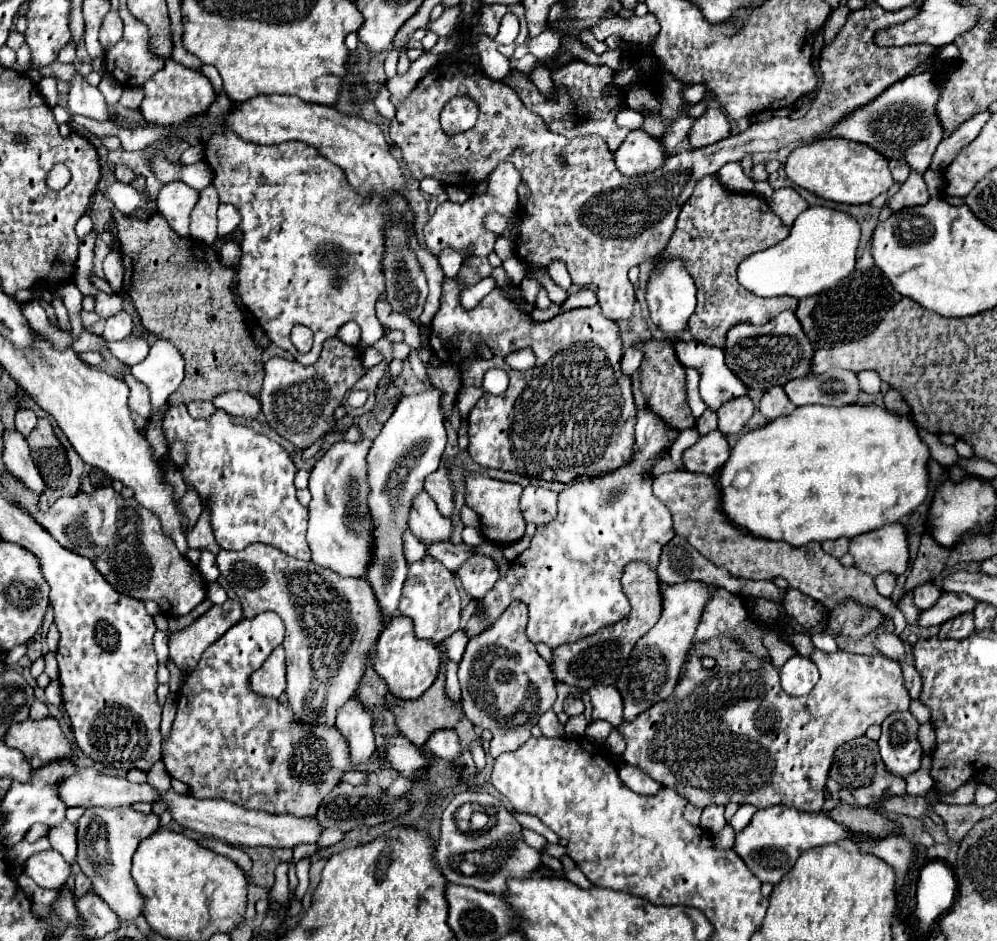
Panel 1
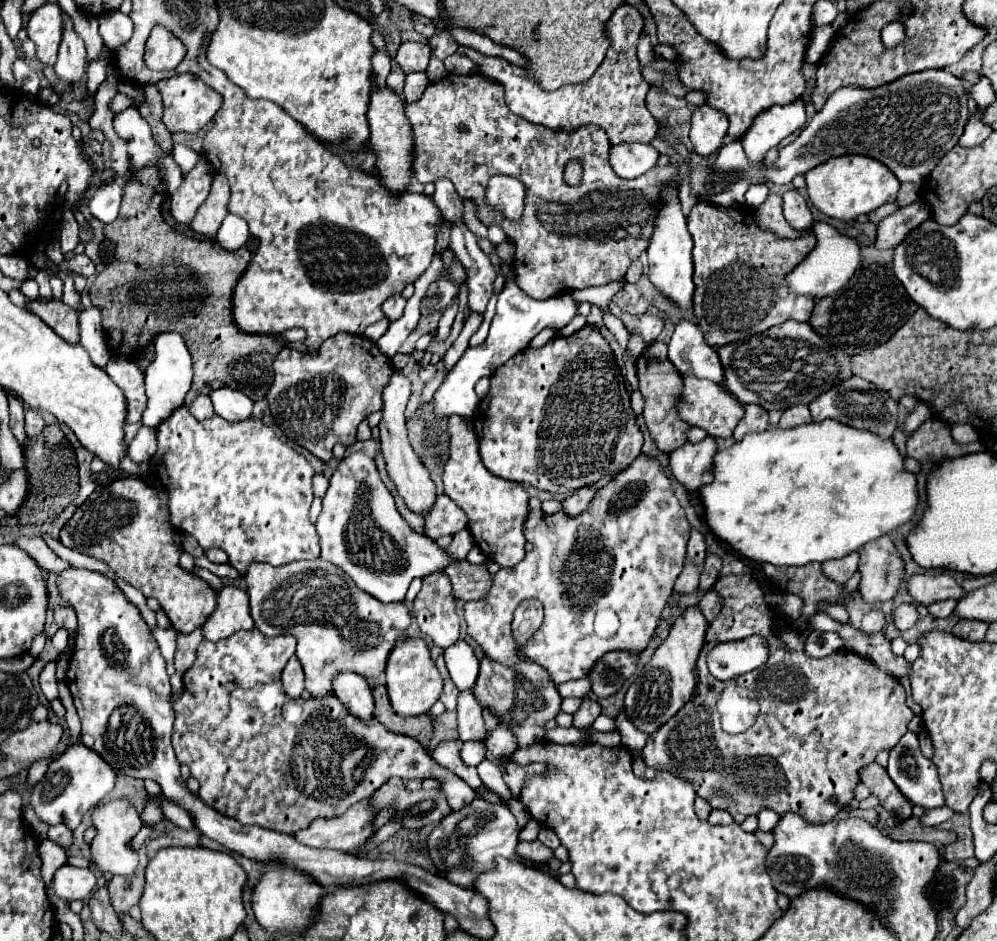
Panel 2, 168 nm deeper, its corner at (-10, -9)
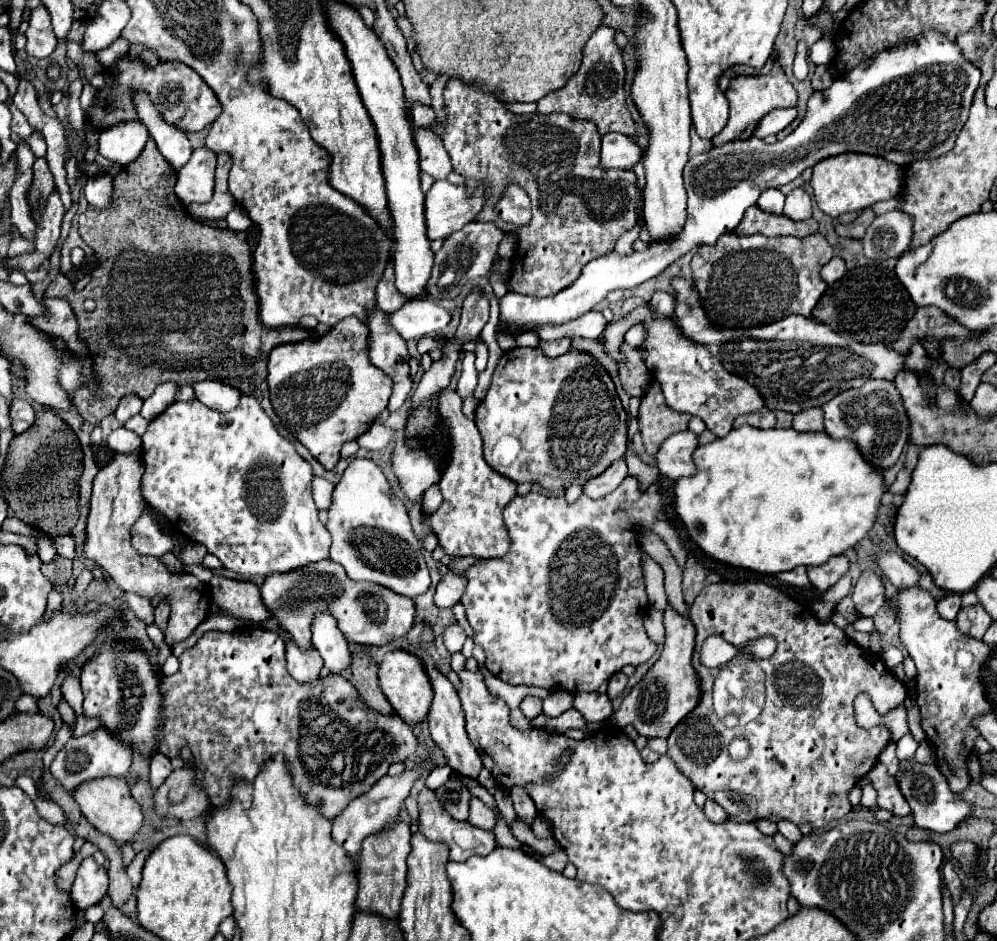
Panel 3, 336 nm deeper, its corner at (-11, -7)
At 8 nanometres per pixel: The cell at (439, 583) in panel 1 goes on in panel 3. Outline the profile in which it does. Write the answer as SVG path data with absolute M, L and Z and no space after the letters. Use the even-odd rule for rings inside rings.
M451 623L451 625L445 629L445 633L443 633L445 647L447 647L447 651L451 651L451 653L461 651L465 639L467 639L467 635L465 635L465 631L463 631L457 623Z

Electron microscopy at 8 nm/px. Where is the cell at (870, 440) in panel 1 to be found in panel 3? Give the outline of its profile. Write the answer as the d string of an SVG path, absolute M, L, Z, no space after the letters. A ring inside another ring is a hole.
M743 425L743 427L731 429L721 439L701 443L693 453L693 463L697 467L695 475L683 477L683 479L675 481L675 485L673 485L675 515L683 523L689 539L705 555L713 557L715 561L721 561L721 563L731 565L731 567L749 569L749 571L755 571L755 573L761 573L761 575L777 575L781 571L795 569L797 565L805 565L805 567L821 565L829 557L841 555L843 551L851 549L855 543L859 543L871 531L871 527L875 523L875 513L877 513L877 507L879 507L879 499L883 495L883 475L881 475L881 471L875 469L871 463L867 463L863 459L863 455L855 447L855 443L851 443L849 439L835 441L827 433L799 433L795 429L777 429L777 427L775 429L755 429L751 425Z

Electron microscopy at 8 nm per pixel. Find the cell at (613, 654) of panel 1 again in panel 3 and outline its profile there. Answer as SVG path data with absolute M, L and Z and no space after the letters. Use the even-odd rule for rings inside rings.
M619 671L619 673L615 673L615 675L611 677L609 687L607 687L607 695L609 695L611 699L615 699L619 693L623 693L625 687L627 687L627 675Z

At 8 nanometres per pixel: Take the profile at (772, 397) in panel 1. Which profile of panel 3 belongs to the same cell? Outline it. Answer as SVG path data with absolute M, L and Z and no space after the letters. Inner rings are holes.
M809 409L801 411L793 419L795 431L825 431L823 427L823 411L821 409Z

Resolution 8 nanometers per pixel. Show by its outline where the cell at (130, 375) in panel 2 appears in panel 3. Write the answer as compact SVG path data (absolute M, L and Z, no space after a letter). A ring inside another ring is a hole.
M125 395L119 401L117 409L115 409L115 419L119 423L127 423L133 415L137 415L141 411L141 403L143 403L141 397L137 397L137 395Z

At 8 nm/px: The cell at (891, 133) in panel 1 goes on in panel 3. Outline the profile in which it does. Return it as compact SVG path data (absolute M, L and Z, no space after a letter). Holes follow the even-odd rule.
M923 31L915 39L899 41L895 47L889 51L883 51L867 61L863 61L859 67L853 71L841 75L839 79L833 81L833 85L825 91L815 91L809 101L807 101L807 113L797 125L793 133L789 133L783 141L777 141L775 145L767 145L763 139L751 137L747 141L731 141L725 143L723 147L713 147L707 153L701 153L697 157L691 157L685 165L685 189L687 189L687 219L685 225L677 235L671 239L659 241L659 243L649 243L645 251L635 251L631 255L603 255L599 259L593 259L587 263L581 271L581 277L567 289L559 291L557 295L537 299L537 297L527 297L509 291L501 301L499 301L499 311L501 311L501 321L509 329L519 329L529 323L553 323L561 325L567 321L573 321L581 317L583 313L591 311L599 301L605 299L605 295L613 289L631 289L647 279L659 275L665 267L669 267L673 261L689 253L693 247L701 245L715 245L715 241L725 235L727 231L733 231L741 219L747 207L755 205L759 195L765 189L771 187L781 187L795 177L801 175L803 169L813 167L821 159L841 155L847 151L855 153L869 153L883 157L899 167L907 167L915 159L933 159L941 157L947 153L955 141L959 131L963 129L967 117L969 117L969 105L973 101L973 93L979 87L981 79L981 69L977 63L971 63L963 57L961 47L957 41L949 39L943 35L943 31Z

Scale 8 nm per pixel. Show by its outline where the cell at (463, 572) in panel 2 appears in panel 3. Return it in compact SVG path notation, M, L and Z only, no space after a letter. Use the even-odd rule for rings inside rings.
M449 571L437 583L433 601L439 609L451 609L461 599L463 591L465 591L465 575L455 575L453 571Z

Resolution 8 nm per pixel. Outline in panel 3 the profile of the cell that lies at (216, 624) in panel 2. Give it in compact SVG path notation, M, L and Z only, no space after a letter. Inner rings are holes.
M213 577L209 581L209 589L211 589L213 601L219 605L219 609L227 611L233 617L251 619L257 623L271 617L259 595L259 587L251 581Z

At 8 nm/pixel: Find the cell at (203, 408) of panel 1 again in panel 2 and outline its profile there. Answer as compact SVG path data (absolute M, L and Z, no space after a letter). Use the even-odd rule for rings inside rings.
M198 395L190 405L188 405L190 413L198 419L198 421L204 421L204 419L210 419L214 415L214 407L212 407L212 401L208 395Z

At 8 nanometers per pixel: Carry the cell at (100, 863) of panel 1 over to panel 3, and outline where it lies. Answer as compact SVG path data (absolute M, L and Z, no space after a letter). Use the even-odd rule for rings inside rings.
M119 777L119 779L91 779L91 783L83 783L83 787L77 787L75 795L71 795L71 797L79 803L81 813L87 817L87 821L95 829L113 837L119 845L133 839L133 835L141 827L141 821L143 821L141 807L131 797L127 781L123 777Z

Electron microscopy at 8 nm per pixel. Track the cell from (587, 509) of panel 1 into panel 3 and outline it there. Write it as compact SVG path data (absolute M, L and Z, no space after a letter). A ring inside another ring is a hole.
M627 477L611 495L603 499L587 499L583 495L573 505L565 497L545 497L529 491L507 503L503 521L511 539L507 555L487 561L479 559L471 565L465 573L467 587L461 597L467 619L475 629L475 643L487 653L485 667L495 677L509 685L535 685L569 693L597 691L625 665L643 665L653 657L657 645L643 627L649 601L641 569L639 535L633 529L639 525L649 527L665 541L679 567L685 567L687 561L687 551L673 527L671 515L665 513L657 485L641 493L639 483Z

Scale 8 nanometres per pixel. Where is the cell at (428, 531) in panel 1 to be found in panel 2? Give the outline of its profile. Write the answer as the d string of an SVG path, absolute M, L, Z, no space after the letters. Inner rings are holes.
M394 371L388 387L384 389L384 407L382 407L382 421L378 423L380 427L380 445L382 445L382 453L386 459L386 469L390 479L394 481L400 497L404 499L404 503L408 505L410 511L426 517L430 513L430 509L434 507L434 501L438 497L436 493L436 485L430 479L430 473L424 469L424 465L420 463L420 457L414 453L414 449L408 443L406 437L406 417L404 417L404 409L410 397L410 381L406 377L402 377L398 371Z

